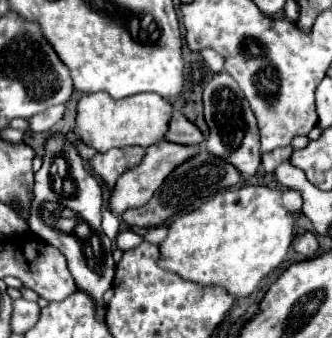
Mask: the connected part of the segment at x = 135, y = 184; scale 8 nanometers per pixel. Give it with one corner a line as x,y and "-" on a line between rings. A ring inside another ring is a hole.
158,141
150,147
146,147
146,157
142,159
142,163
132,169
132,171
126,171
118,181
116,181
116,187
112,189
110,193
110,211
122,215
126,209
130,207
140,207
144,205
152,195
154,191
162,185
162,181
180,165
180,163
186,163
188,159
192,159
194,155
198,155
202,151
202,147
198,145
176,145
176,143
170,143
170,141

